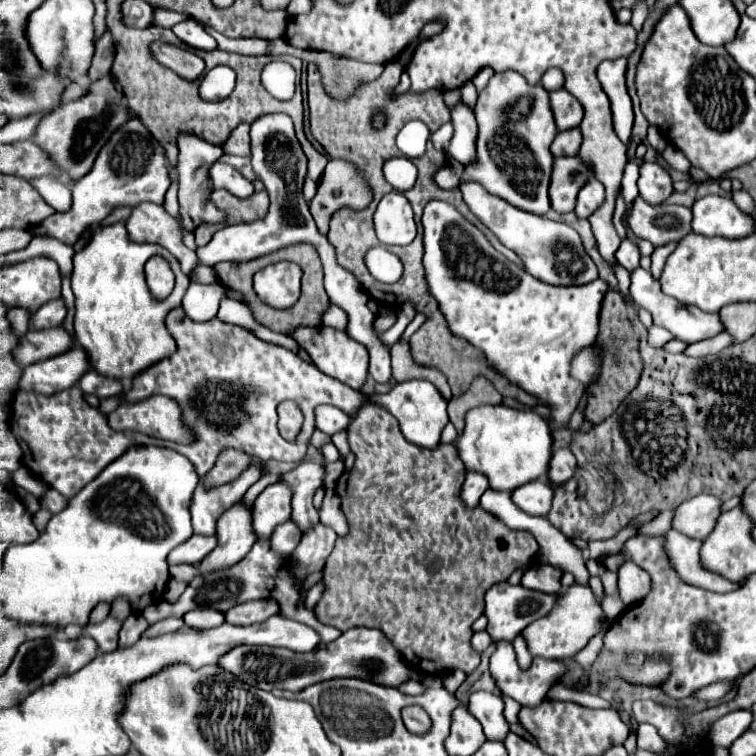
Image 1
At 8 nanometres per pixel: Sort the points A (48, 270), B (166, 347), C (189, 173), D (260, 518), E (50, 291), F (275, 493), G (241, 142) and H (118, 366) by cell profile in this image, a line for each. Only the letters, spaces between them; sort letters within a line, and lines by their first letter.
A E
B H
C
D F
G

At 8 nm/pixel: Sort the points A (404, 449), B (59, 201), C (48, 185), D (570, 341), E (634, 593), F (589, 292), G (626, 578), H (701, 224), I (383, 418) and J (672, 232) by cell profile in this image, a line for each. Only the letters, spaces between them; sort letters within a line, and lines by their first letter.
A I
B C
D F
E G
H
J

